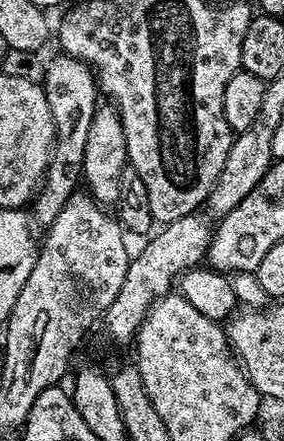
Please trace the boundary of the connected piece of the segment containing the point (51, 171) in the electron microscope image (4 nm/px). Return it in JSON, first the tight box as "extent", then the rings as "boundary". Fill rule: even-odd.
{"extent":[31,52,99,228],"boundary":[[[65,52],[46,68],[43,85],[55,132],[49,167],[45,170],[37,193],[31,199],[31,218],[38,227],[48,228],[55,216],[63,212],[63,204],[67,204],[67,200],[71,200],[71,196],[78,193],[79,183],[83,178],[83,148],[87,148],[87,132],[91,129],[91,120],[99,105],[99,87],[88,61],[72,57]]]}

